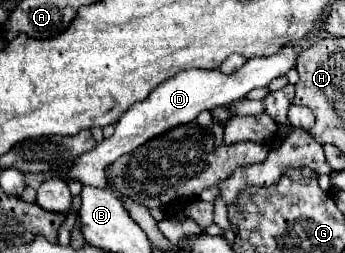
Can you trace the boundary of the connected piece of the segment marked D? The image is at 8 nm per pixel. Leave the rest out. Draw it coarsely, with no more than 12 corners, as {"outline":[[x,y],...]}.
{"outline":[[293,46],[233,74],[179,72],[61,170],[105,188],[119,156],[287,74]]}

